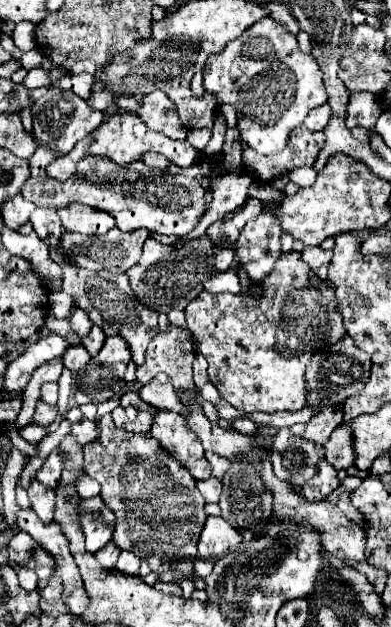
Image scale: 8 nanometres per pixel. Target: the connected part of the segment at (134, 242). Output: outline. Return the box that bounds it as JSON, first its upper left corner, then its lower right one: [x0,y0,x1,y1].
[61,227,149,273]

